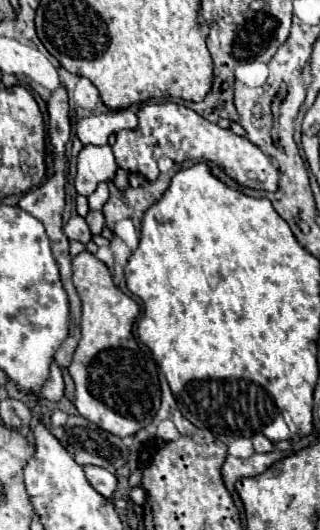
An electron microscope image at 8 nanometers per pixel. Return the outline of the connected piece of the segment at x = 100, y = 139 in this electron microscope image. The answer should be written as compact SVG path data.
M132 109L114 111L108 115L90 115L82 117L74 131L82 145L106 145L110 135L116 135L122 129L138 129L138 117Z

